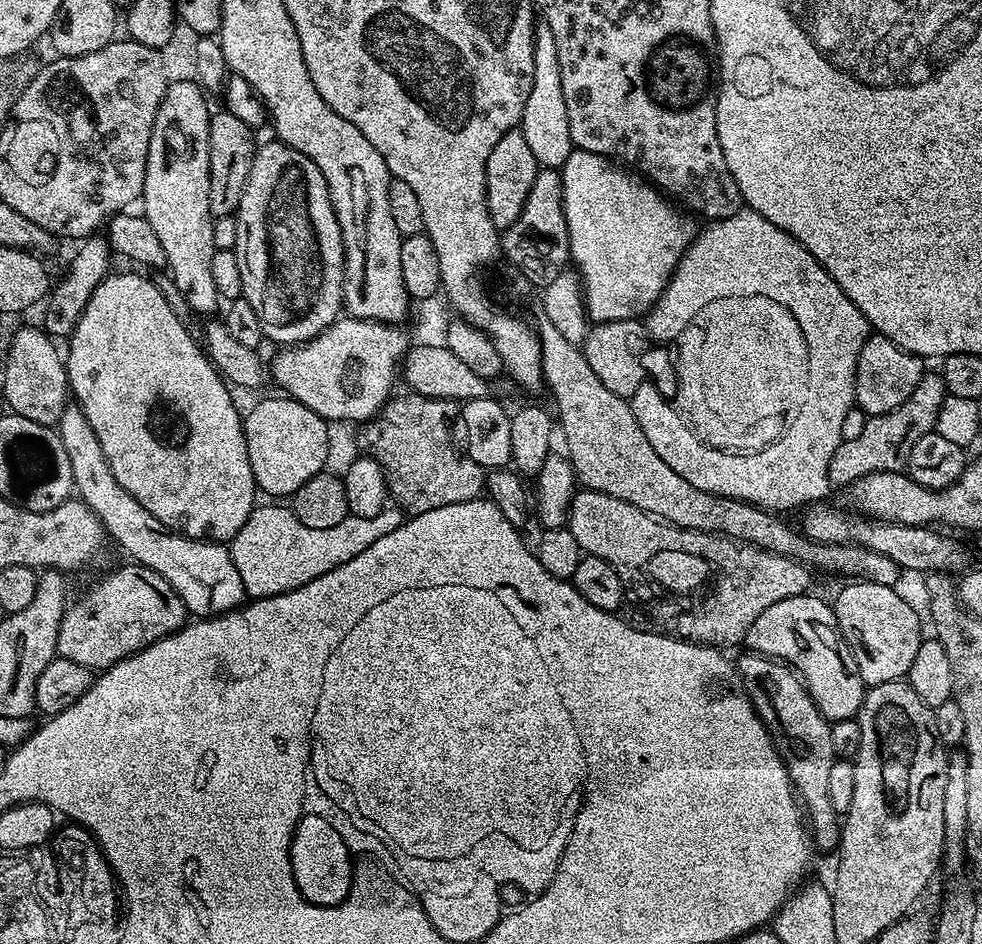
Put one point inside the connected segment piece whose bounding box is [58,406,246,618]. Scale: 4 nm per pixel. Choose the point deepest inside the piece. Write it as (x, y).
(203, 574)

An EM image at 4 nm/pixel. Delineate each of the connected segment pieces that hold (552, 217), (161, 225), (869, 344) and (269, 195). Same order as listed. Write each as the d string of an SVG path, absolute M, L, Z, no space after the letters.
M541 167L539 171L536 173L536 177L534 178L534 186L530 190L530 194L526 200L526 206L522 210L522 214L518 218L518 222L514 222L514 226L510 226L509 228L503 229L502 232L502 252L506 257L508 255L507 263L511 265L511 267L517 268L532 281L533 285L537 289L543 290L547 287L550 282L554 282L554 278L562 274L569 267L570 264L570 253L568 251L568 227L566 226L566 214L564 213L564 177L561 175L559 171L556 172L552 168L544 168Z
M195 79L169 83L150 134L142 197L142 215L154 226L154 234L158 234L162 250L166 250L167 271L172 272L177 290L196 312L212 312L222 304L222 297L214 286L214 274L210 274L210 262L214 262L217 249L210 210L207 98L204 88Z
M879 334L869 335L867 342L862 346L858 354L858 366L856 367L856 402L855 407L864 411L865 417L886 414L910 394L914 394L914 386L926 375L925 361L912 352L902 350L890 338Z
M275 138L269 140L269 144L261 143L256 149L240 204L234 213L238 226L234 251L242 270L242 299L254 306L254 314L258 314L258 322L262 322L262 330L269 341L273 340L276 346L291 346L320 336L322 330L342 315L344 235L322 170L318 170L306 154Z

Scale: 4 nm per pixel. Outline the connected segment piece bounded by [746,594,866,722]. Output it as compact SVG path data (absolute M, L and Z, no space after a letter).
M813 594L782 598L767 610L762 610L750 626L746 644L753 652L782 660L798 673L808 688L810 698L829 722L851 720L864 701L866 685L858 674L854 654L836 627L836 609L831 603Z

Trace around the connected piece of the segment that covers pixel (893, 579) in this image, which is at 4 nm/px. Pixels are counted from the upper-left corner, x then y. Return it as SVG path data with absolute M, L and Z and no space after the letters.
M543 310L536 314L534 331L542 350L543 381L552 387L552 396L556 399L558 428L564 431L564 442L568 446L566 459L577 481L587 491L622 498L622 502L630 502L630 506L638 506L638 510L679 528L741 540L782 558L797 560L817 573L833 572L836 576L869 580L882 586L899 585L902 569L886 558L886 554L878 554L857 544L819 544L797 527L792 525L791 528L775 511L690 486L686 478L674 474L674 470L670 470L670 466L654 454L646 434L642 434L642 426L638 426L638 418L634 418L631 403L625 397L614 394L614 390L602 386L583 349L563 337Z

